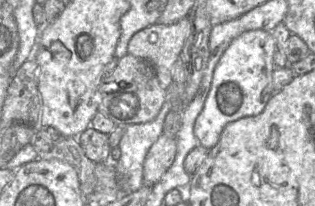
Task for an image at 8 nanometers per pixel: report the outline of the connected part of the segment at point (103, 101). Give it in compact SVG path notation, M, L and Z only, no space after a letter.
M131 54L119 60L111 76L101 83L98 93L98 112L116 125L151 121L160 112L167 94L166 89L160 85L153 66L148 61Z

